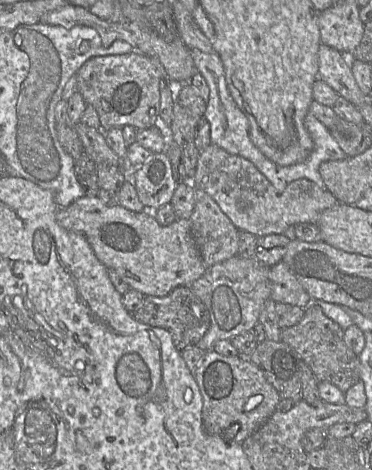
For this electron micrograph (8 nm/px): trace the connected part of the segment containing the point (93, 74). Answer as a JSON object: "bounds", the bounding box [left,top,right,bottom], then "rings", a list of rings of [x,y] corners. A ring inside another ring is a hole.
{"bounds":[75,52,160,132],"rings":[[[137,52],[92,57],[75,76],[78,92],[97,111],[103,132],[126,125],[136,130],[160,125],[160,76],[151,57]]]}

